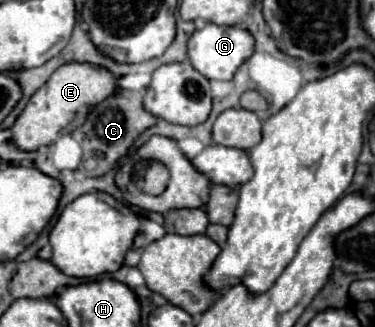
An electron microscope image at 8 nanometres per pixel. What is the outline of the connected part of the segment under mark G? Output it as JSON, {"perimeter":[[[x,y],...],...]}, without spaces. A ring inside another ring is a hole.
{"perimeter":[[[206,24],[202,30],[196,30],[188,42],[188,58],[192,66],[210,80],[232,80],[236,70],[254,54],[254,38],[246,28],[240,26],[220,26],[220,24]]]}

